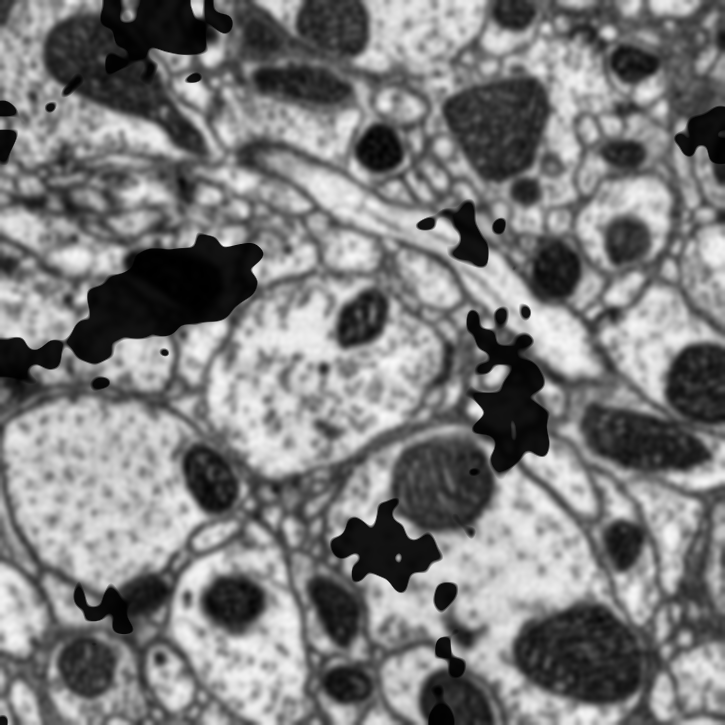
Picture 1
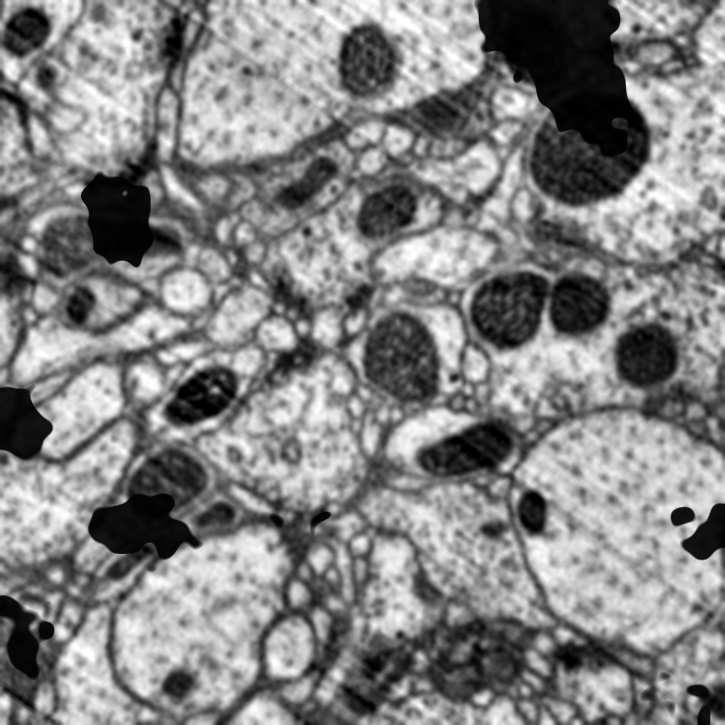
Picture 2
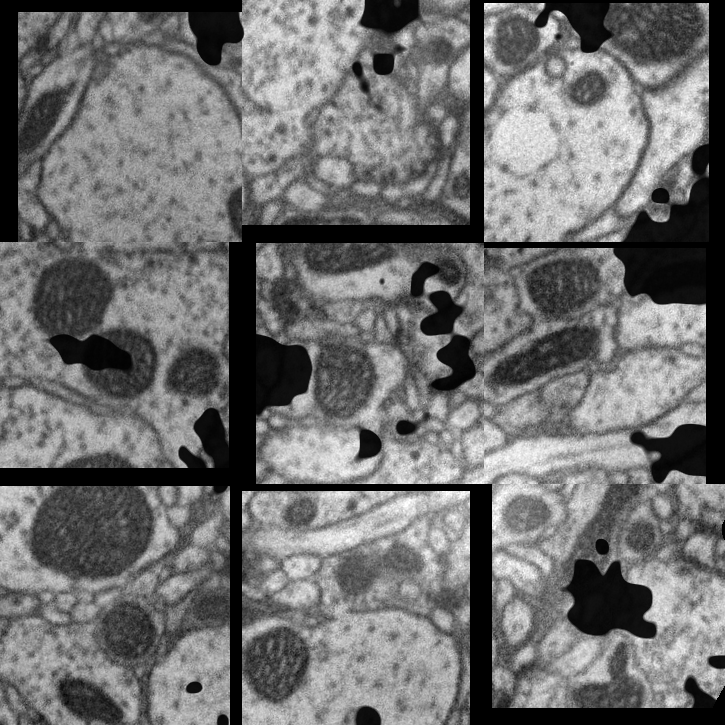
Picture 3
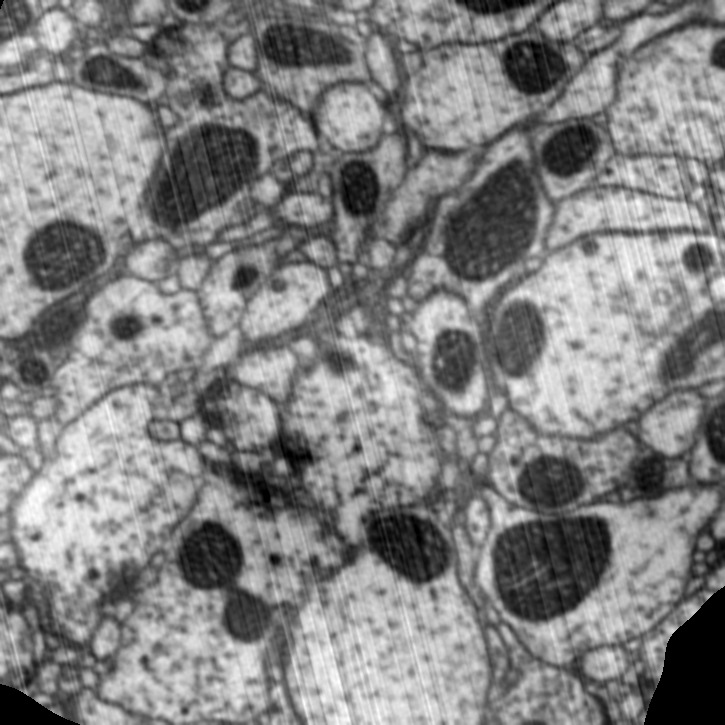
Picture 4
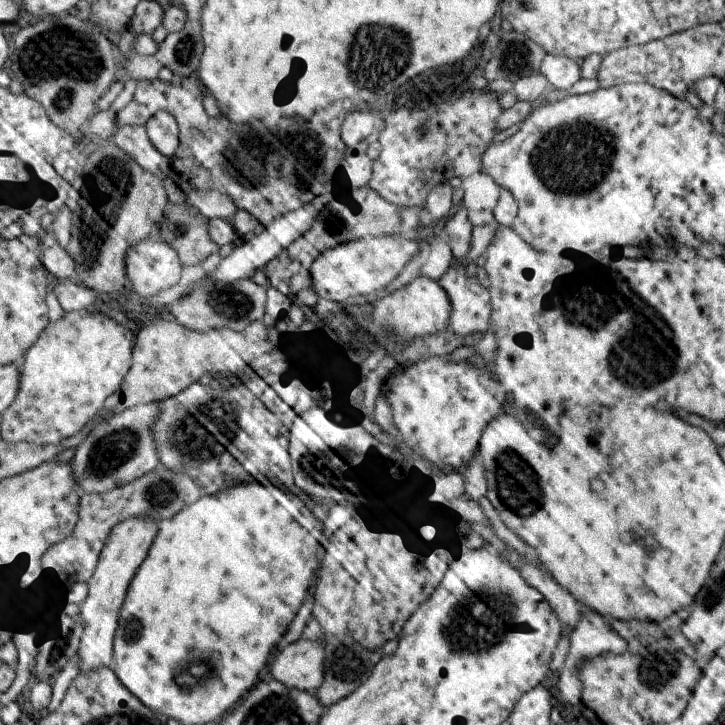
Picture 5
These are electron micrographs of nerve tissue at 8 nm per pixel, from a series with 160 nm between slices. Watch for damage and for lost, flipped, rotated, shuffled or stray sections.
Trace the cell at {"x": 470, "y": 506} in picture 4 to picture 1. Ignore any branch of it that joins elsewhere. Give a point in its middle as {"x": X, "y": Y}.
{"x": 214, "y": 535}

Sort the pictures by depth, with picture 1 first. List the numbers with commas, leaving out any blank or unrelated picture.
1, 4, 5, 3, 2

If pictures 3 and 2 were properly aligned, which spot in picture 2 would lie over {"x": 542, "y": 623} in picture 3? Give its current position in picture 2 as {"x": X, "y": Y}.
{"x": 139, "y": 125}

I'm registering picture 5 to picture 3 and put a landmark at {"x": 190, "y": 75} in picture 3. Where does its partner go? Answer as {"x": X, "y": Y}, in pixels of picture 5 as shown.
{"x": 610, "y": 617}

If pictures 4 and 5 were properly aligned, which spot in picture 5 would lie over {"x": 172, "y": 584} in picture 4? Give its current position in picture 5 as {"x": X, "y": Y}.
{"x": 641, "y": 275}

